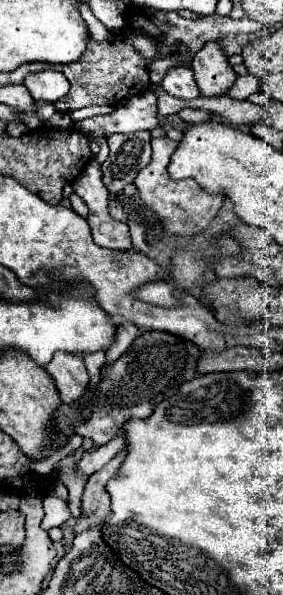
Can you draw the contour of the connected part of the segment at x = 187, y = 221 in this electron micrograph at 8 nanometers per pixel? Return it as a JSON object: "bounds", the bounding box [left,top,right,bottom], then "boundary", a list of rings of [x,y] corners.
{"bounds":[135,138,225,236],"boundary":[[[157,138],[157,140],[151,140],[151,146],[153,146],[151,162],[135,178],[135,186],[139,190],[141,200],[159,216],[165,232],[169,232],[169,234],[189,236],[189,234],[199,232],[201,228],[207,228],[211,218],[215,218],[215,214],[223,206],[223,200],[225,200],[223,194],[203,192],[203,188],[199,188],[199,184],[195,184],[195,180],[189,180],[189,178],[183,178],[183,180],[171,180],[169,178],[167,166],[169,166],[171,154],[177,148],[175,140]]]}

